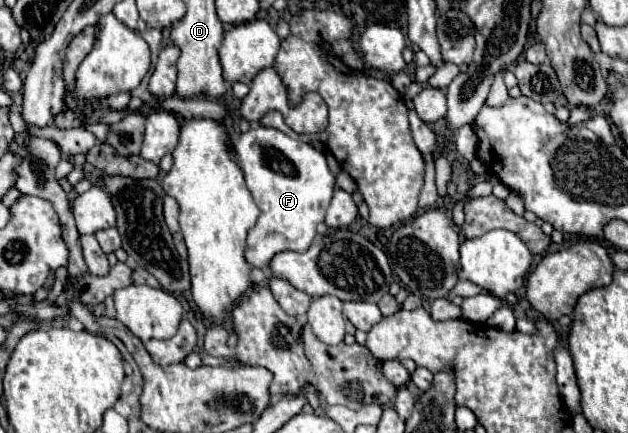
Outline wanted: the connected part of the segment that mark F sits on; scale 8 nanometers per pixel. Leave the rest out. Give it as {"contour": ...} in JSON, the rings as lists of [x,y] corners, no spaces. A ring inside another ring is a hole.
{"contour":[[[266,126],[250,128],[240,134],[234,148],[246,184],[260,208],[258,222],[248,232],[246,262],[254,268],[266,268],[278,252],[304,252],[316,238],[316,226],[324,220],[334,190],[334,174],[328,170],[324,154],[306,142]],[[254,142],[258,142],[260,148],[252,148]]]}

